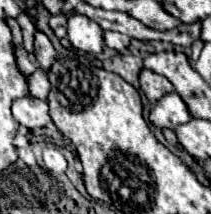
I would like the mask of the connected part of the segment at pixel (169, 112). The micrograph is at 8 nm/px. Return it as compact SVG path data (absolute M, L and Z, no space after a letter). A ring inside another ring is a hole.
M169 92L151 106L149 120L157 128L171 128L173 130L179 124L189 122L191 114L189 114L185 102L179 98L179 94Z

